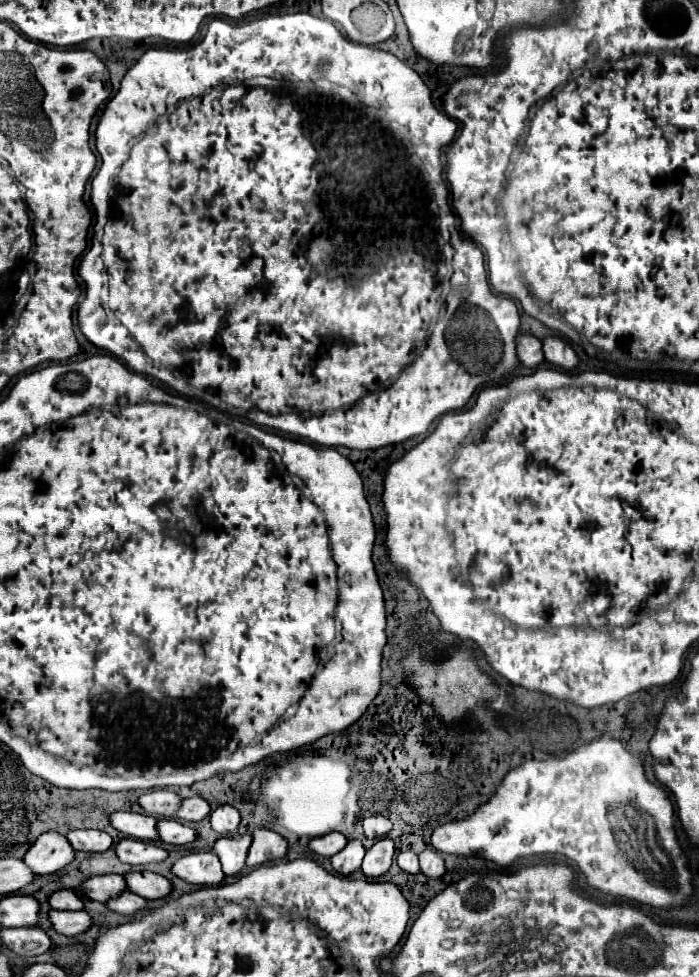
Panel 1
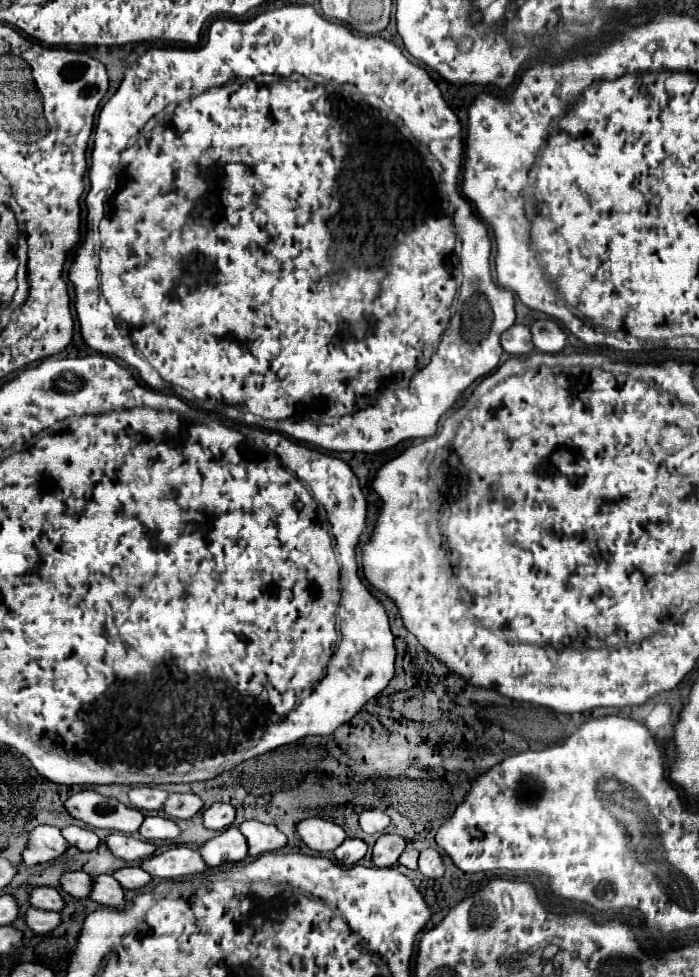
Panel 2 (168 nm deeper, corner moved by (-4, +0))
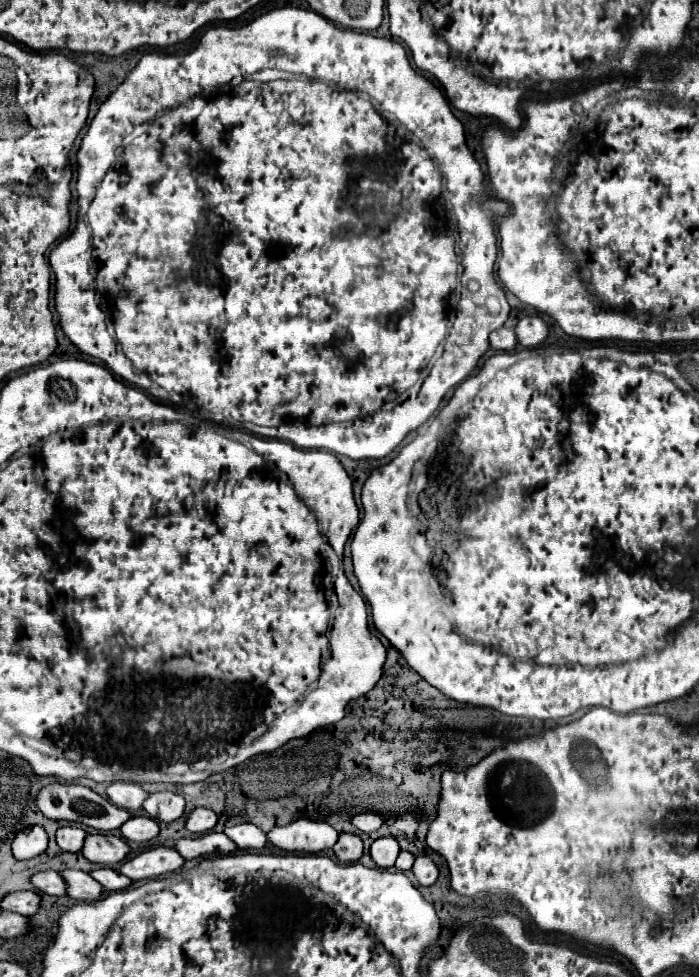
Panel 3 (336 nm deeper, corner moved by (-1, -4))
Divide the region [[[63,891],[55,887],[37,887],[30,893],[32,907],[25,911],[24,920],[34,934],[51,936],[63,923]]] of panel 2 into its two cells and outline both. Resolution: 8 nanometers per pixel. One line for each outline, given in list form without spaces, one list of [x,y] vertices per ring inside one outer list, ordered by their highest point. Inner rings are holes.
[[[37,887],[30,893],[30,903],[34,908],[62,913],[65,905],[62,893],[55,887]]]
[[[31,907],[25,911],[24,920],[34,934],[51,936],[63,923],[62,913]]]

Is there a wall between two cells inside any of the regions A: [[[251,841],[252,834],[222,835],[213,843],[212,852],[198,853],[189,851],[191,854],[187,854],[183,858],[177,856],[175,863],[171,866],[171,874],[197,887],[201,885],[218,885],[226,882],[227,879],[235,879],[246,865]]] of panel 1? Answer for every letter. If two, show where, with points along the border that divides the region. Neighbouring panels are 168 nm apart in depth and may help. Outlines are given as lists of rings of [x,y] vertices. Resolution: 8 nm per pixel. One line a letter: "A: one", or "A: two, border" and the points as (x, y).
A: two, border (212, 850), (212, 853), (219, 861), (223, 874), (227, 878)

